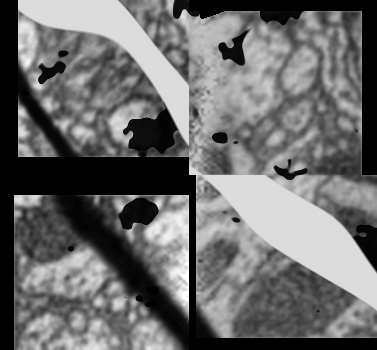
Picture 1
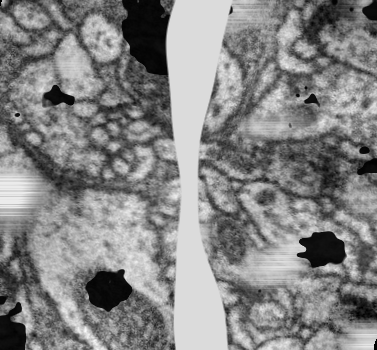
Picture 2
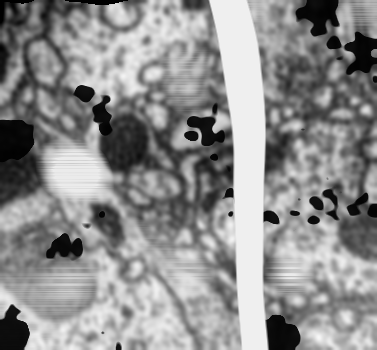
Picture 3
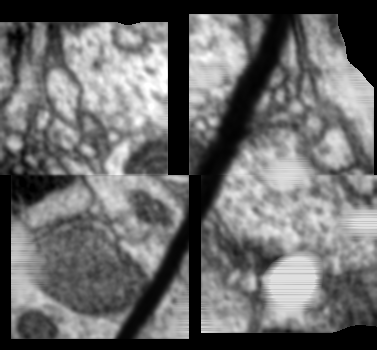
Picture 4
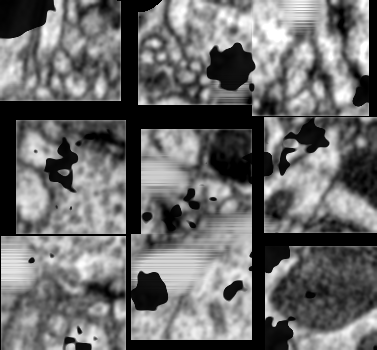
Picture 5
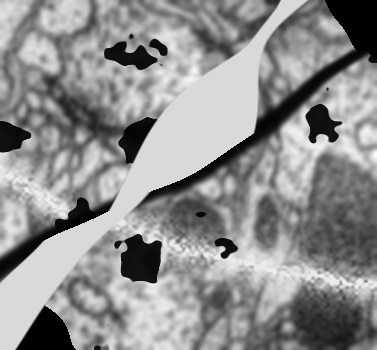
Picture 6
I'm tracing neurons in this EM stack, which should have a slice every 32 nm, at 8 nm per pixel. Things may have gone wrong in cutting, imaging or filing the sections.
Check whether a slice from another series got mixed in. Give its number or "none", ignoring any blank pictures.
2

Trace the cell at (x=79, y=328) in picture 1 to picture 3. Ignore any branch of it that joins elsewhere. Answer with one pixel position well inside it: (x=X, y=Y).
(x=346, y=318)

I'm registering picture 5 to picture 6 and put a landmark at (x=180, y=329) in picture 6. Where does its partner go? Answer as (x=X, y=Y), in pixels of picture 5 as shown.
(x=266, y=55)

